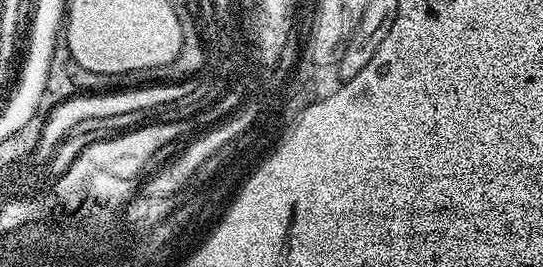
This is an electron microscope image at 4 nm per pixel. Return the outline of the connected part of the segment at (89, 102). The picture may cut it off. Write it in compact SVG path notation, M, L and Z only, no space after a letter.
M159 82L155 86L130 88L124 92L104 92L102 96L74 96L69 98L65 102L61 102L45 118L45 122L41 126L41 138L37 138L33 157L34 163L39 166L48 164L60 142L74 133L77 122L85 122L89 118L109 118L113 114L129 114L133 110L151 109L153 106L161 106L162 104L178 105L179 99L187 95L188 86L186 83L165 84Z

